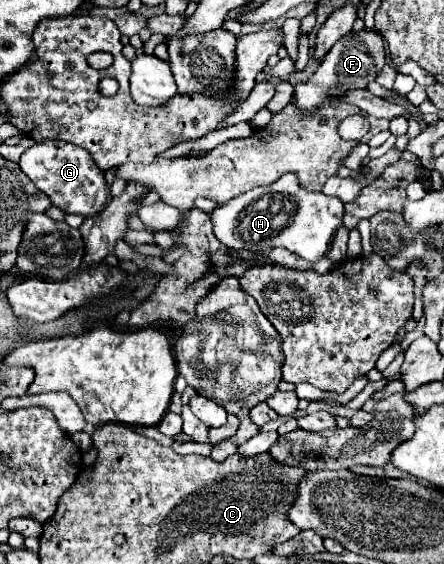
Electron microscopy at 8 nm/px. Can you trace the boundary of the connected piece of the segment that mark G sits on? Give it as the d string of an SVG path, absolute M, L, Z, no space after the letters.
M42 141L26 149L18 161L20 169L30 177L30 181L48 195L54 207L64 213L74 213L82 217L96 217L106 207L108 183L104 171L96 167L92 155L82 147L62 141Z

